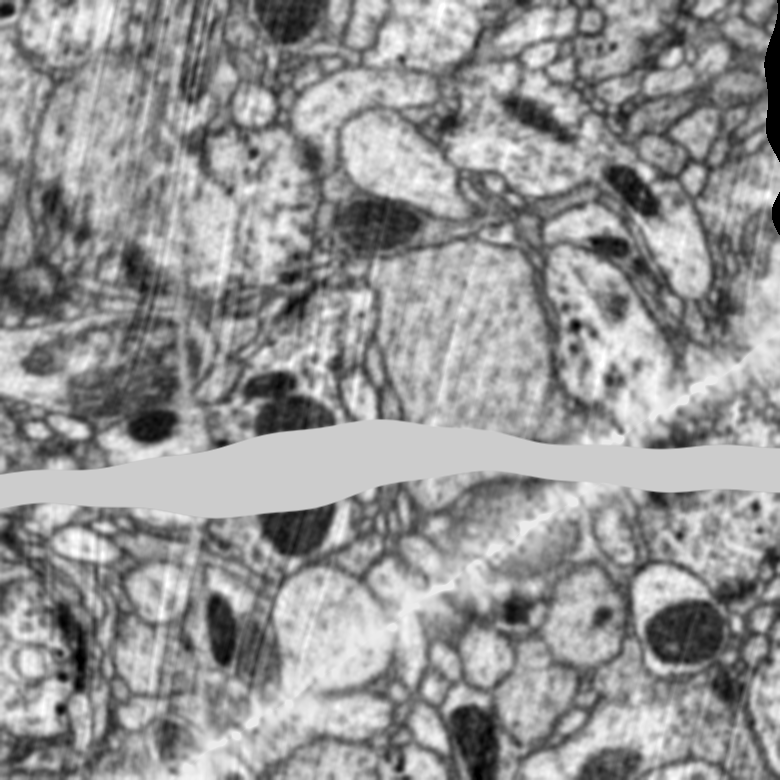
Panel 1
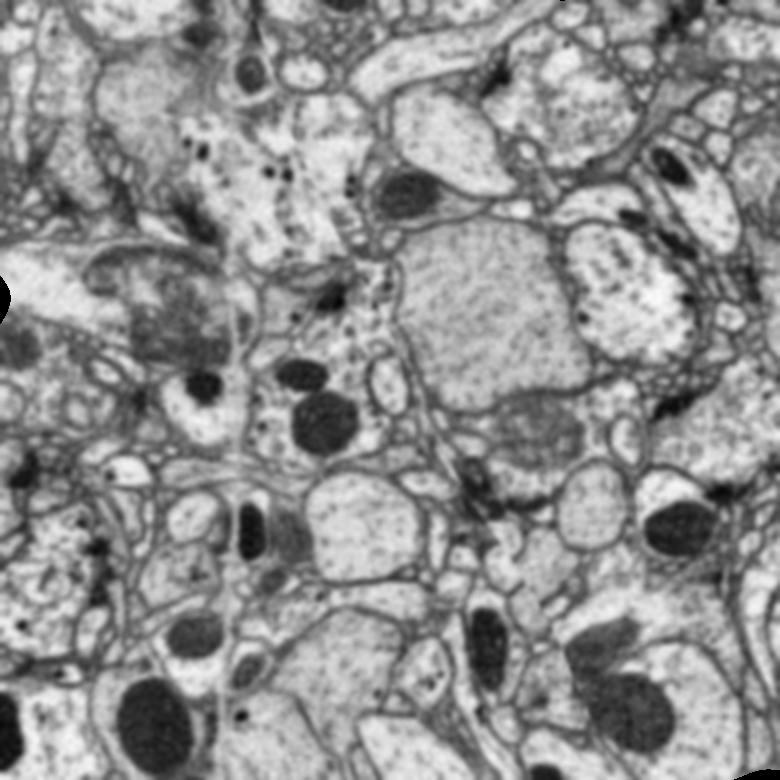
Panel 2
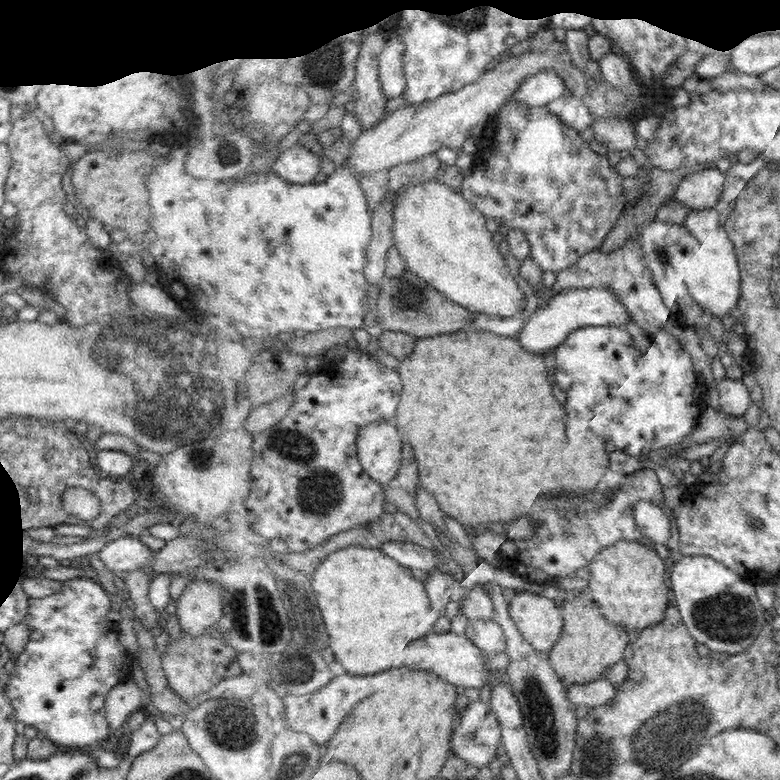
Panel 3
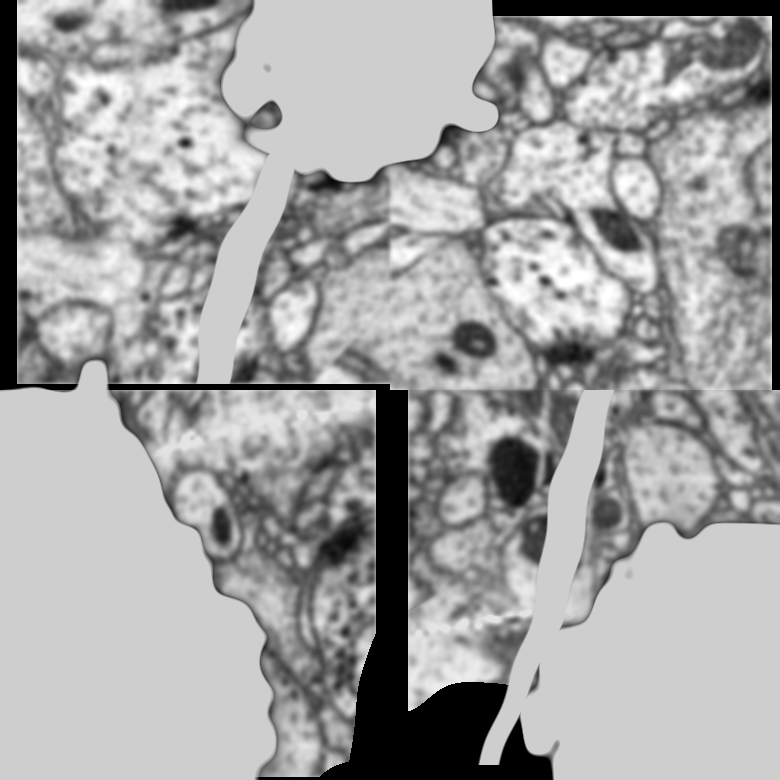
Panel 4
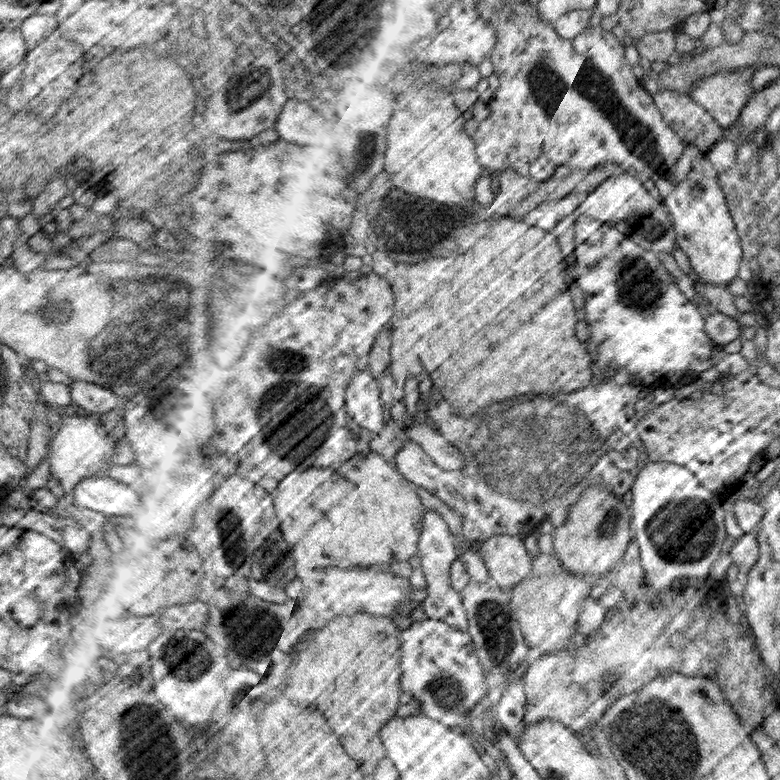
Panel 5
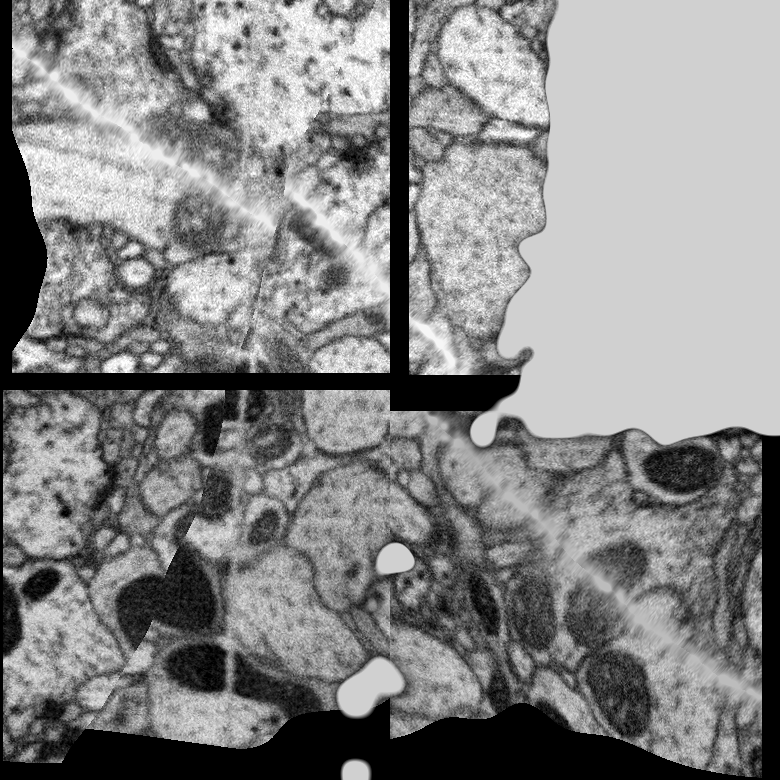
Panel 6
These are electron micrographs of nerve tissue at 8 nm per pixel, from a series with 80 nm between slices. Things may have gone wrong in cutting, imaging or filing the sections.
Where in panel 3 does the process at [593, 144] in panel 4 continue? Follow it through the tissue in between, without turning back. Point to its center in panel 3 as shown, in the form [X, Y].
[703, 190]

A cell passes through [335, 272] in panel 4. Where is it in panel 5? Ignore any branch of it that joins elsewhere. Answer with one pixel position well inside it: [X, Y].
[488, 313]

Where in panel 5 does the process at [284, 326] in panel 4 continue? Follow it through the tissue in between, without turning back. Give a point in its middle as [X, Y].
[364, 399]

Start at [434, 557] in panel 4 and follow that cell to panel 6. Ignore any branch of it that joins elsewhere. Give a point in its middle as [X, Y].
[169, 484]

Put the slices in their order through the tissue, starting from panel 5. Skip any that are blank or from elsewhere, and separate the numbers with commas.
5, 1, 2, 3, 6, 4

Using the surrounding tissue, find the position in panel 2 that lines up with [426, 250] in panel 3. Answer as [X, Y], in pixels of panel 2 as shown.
[432, 151]

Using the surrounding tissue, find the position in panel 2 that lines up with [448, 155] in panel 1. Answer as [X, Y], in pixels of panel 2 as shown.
[488, 121]

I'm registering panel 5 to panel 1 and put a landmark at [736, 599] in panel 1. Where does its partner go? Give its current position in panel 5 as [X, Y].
[727, 495]

